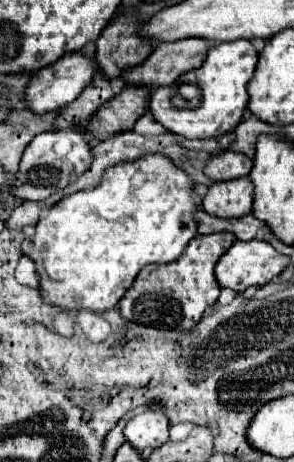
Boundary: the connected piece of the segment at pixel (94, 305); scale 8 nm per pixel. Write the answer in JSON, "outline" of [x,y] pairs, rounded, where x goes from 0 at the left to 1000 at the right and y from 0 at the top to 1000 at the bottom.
{"outline":[[[524,331],[524,340],[483,340],[483,348],[374,366],[374,374],[347,383],[347,400],[306,413],[245,418],[197,435],[163,465],[136,470],[109,526],[75,526],[75,543],[122,569],[136,630],[156,656],[197,660],[218,673],[367,673],[408,652],[408,643],[422,643],[490,574],[585,569],[626,548],[646,517],[673,509],[673,448],[660,392],[646,392],[646,383],[633,383],[633,374],[619,374],[578,340]]]}

